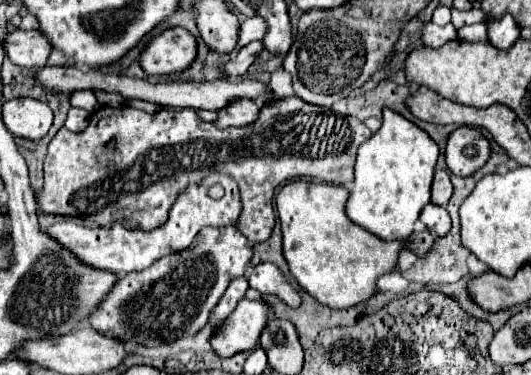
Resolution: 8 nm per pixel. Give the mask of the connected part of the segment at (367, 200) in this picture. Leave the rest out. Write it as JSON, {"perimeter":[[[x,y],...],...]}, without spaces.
{"perimeter":[[[386,108],[382,128],[358,148],[346,216],[382,240],[408,240],[422,208],[430,202],[438,154],[438,144],[424,130]]]}

